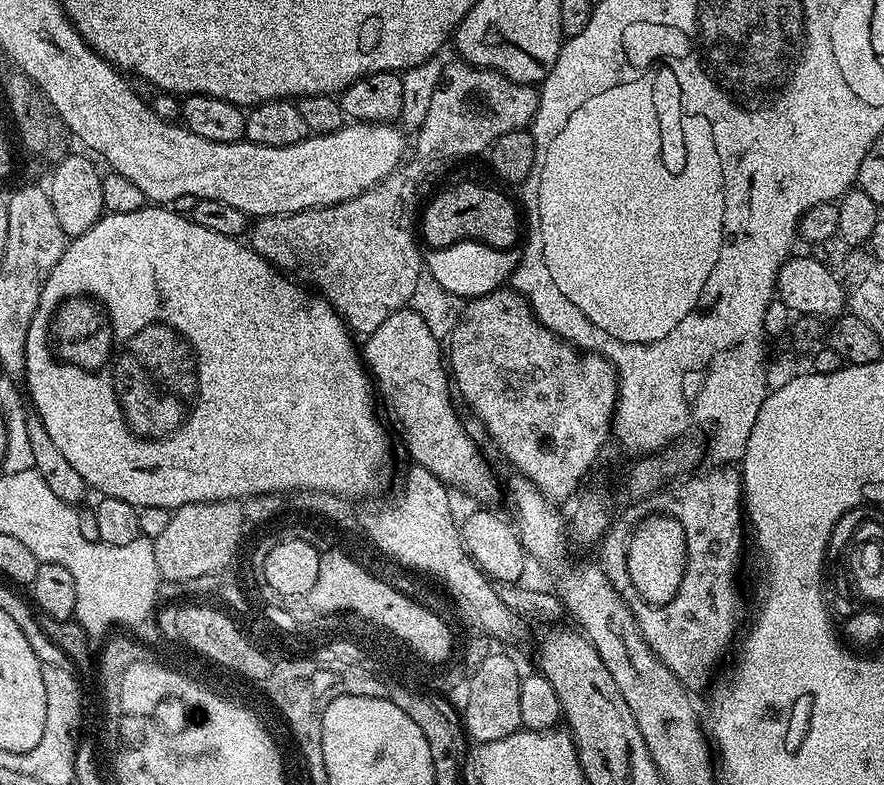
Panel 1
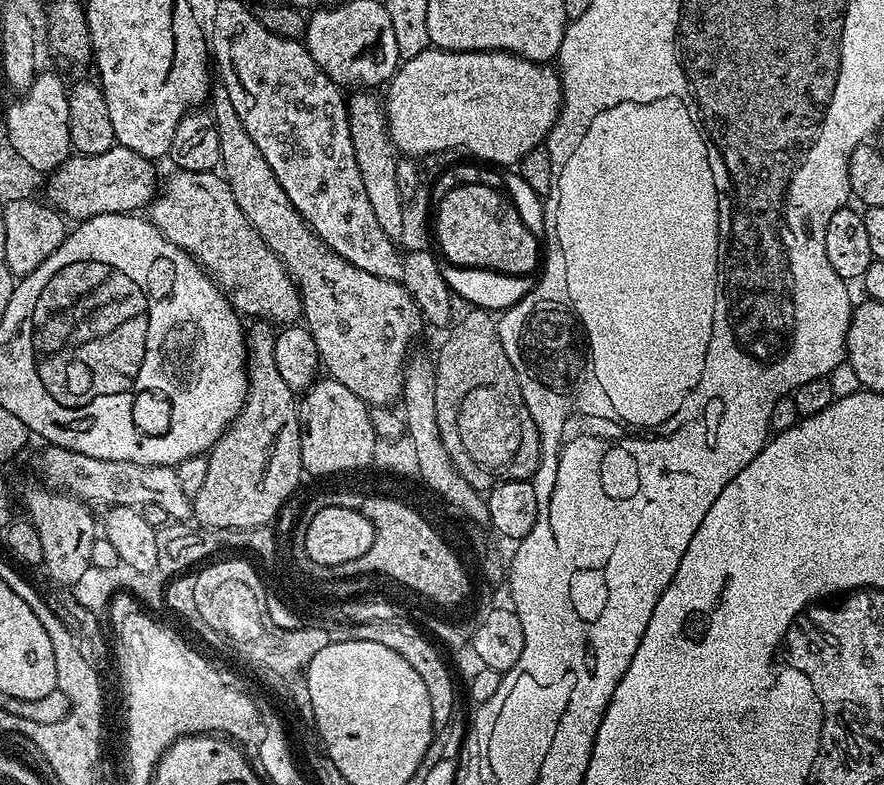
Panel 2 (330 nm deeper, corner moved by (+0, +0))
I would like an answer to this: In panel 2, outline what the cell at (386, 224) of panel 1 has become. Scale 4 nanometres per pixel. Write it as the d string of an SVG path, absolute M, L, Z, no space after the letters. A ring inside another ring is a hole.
M215 171L209 172L172 172L168 181L163 181L162 191L150 205L152 225L174 246L178 246L187 256L191 256L224 291L233 308L244 318L263 318L271 320L273 325L288 326L299 321L302 316L300 290L296 287L292 276L284 268L284 263L268 249L268 244L254 230L252 223L242 214L238 202L234 202L234 194L230 194L230 186L223 175Z

